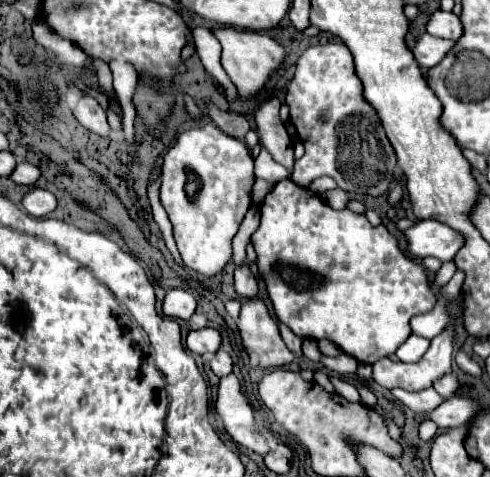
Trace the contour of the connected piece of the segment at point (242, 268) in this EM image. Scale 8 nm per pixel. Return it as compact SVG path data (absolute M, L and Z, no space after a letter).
M247 262L235 266L235 290L243 298L255 298L257 296L257 280L251 274L251 268Z

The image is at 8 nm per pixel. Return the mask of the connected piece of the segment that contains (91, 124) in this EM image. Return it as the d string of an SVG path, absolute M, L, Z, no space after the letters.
M81 96L73 114L85 128L97 132L99 136L109 136L109 124L105 118L105 110L91 96Z

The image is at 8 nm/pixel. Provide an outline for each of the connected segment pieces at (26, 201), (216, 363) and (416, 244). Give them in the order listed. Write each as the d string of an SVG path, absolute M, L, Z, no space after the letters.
M35 188L23 198L23 206L31 216L47 216L57 208L57 200L49 190Z
M219 348L217 352L215 352L215 358L211 360L211 370L215 372L215 376L227 376L227 374L231 374L231 370L233 370L233 360L231 360L231 356L223 350L223 348Z
M419 220L413 228L405 230L405 236L409 240L409 252L413 256L435 256L441 262L453 260L453 256L465 244L461 232L455 232L439 220Z

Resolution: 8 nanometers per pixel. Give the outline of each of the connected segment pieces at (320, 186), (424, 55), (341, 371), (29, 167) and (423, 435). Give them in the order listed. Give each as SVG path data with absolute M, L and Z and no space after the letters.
M331 178L313 180L313 184L309 186L309 190L317 192L317 194L323 194L323 192L327 192L327 190L333 190L333 188L337 188L337 184L335 184L335 180L331 180Z
M423 34L415 48L413 48L413 54L419 62L419 66L423 70L429 70L433 68L435 64L439 64L443 60L443 56L455 46L455 40L443 40L443 38L435 38L431 34Z
M339 354L339 356L335 356L335 358L325 356L321 362L325 364L325 368L327 368L329 372L333 372L333 374L337 374L337 376L355 374L355 370L357 370L357 360L351 358L351 356L347 356L347 354Z
M21 162L21 164L17 164L17 168L15 168L15 172L11 174L11 178L13 178L17 184L29 184L29 186L33 186L33 184L41 178L41 170L39 170L35 164Z
M421 420L421 426L419 426L419 438L421 440L425 440L425 442L431 440L435 436L435 432L437 432L437 426L433 420Z

